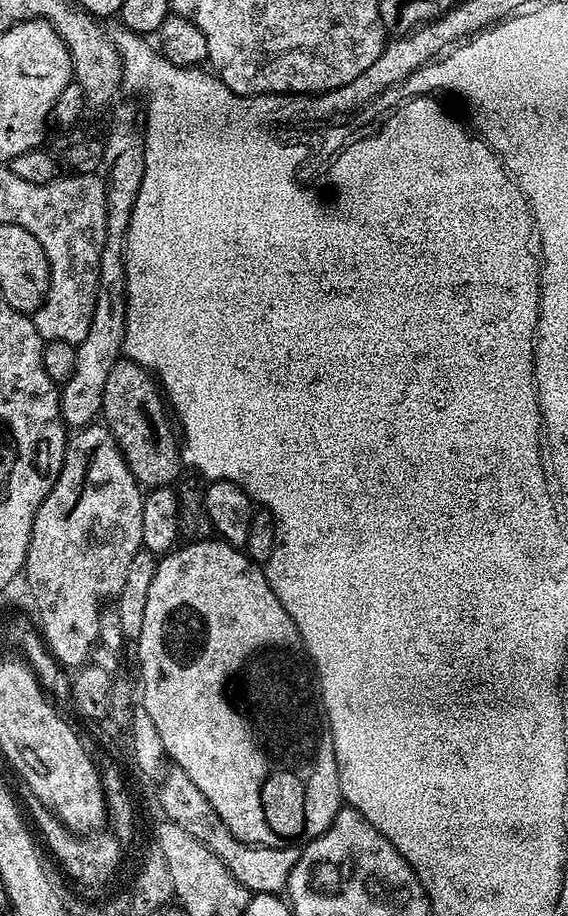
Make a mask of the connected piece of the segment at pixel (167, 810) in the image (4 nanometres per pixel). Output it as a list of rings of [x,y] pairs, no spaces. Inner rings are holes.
[[[169,767],[159,784],[160,808],[164,811],[163,815],[178,826],[182,826],[182,830],[194,834],[194,838],[198,838],[202,846],[210,849],[234,874],[234,878],[238,878],[238,882],[242,882],[242,886],[248,888],[249,893],[275,892],[280,894],[287,889],[290,870],[296,864],[298,855],[295,847],[267,848],[264,844],[247,844],[234,834],[230,834],[226,822],[218,818],[218,810],[214,810],[214,806],[206,802],[206,794],[202,794],[202,790],[198,790],[198,786],[194,786],[194,782],[190,782],[190,777],[180,768]]]

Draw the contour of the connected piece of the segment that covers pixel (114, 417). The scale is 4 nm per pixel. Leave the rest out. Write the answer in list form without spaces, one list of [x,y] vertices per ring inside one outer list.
[[[127,358],[116,361],[106,378],[106,390],[102,390],[100,411],[103,423],[114,434],[134,478],[145,489],[171,485],[181,475],[181,445],[174,428],[172,433],[172,428],[168,425],[169,413],[166,411],[165,397],[143,363],[135,364]]]

